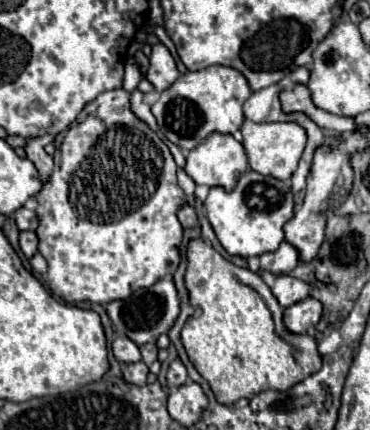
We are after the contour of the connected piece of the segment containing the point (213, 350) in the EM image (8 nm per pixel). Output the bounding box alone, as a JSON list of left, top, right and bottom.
[182,241,322,405]

